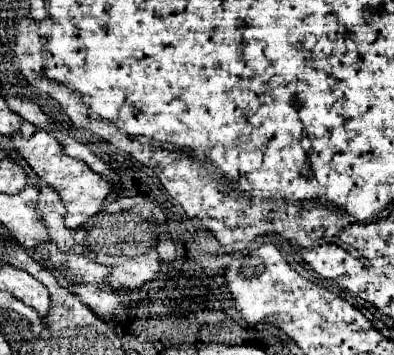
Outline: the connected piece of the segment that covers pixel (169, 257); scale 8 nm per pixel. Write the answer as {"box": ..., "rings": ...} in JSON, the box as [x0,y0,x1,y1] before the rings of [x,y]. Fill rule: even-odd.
{"box":[158,230,176,264],"rings":[[[164,230],[160,232],[158,254],[160,254],[160,258],[162,258],[166,264],[170,264],[170,262],[176,258],[176,246],[174,246],[174,242],[172,242],[170,234],[168,234],[168,232],[164,232]]]}

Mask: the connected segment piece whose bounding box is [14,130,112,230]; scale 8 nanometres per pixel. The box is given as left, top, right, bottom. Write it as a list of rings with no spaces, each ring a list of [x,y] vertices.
[[[36,130],[32,138],[14,138],[14,150],[18,150],[18,154],[28,162],[28,166],[48,184],[52,186],[62,204],[66,206],[66,226],[70,230],[76,230],[80,228],[90,216],[94,216],[104,198],[112,192],[112,186],[96,172],[92,172],[88,168],[86,162],[82,160],[76,160],[76,158],[70,158],[62,152],[62,146],[58,144],[58,140],[54,136],[50,136],[46,130]]]

